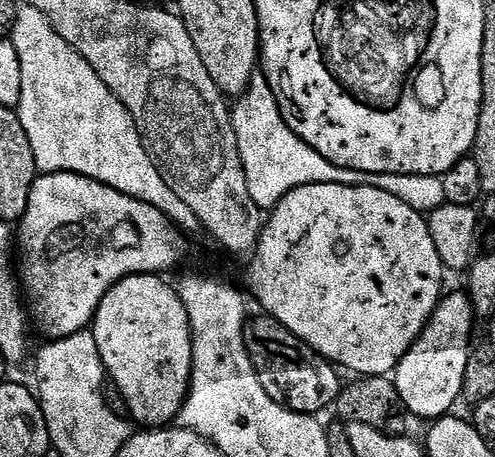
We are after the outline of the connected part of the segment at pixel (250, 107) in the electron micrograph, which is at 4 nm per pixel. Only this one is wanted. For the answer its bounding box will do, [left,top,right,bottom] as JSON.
[231,74,346,209]

